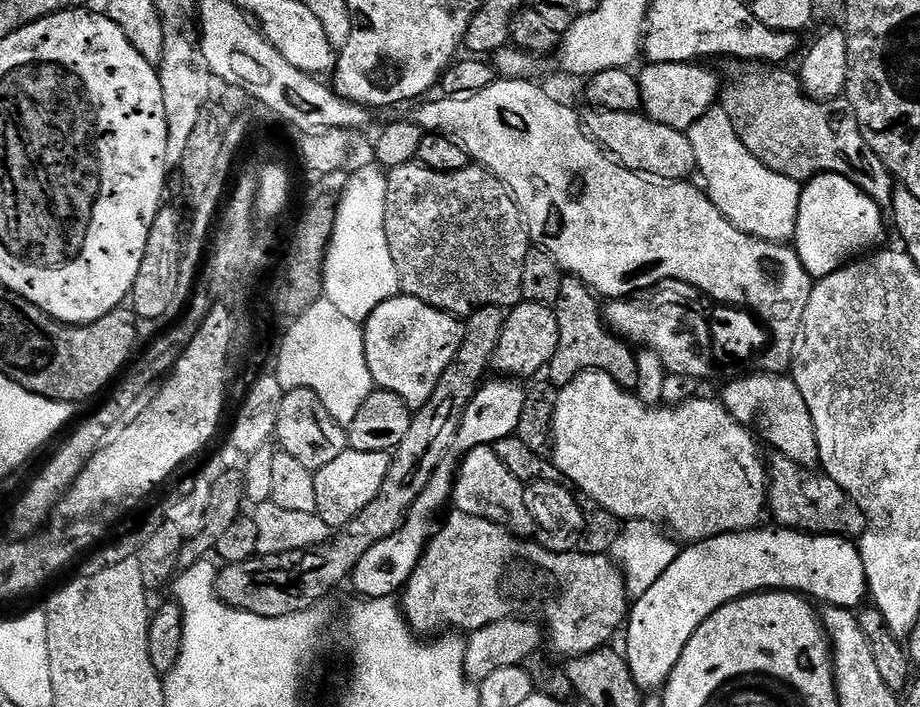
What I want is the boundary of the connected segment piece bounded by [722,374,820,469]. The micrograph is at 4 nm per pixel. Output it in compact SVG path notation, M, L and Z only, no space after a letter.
M759 374L732 380L724 388L722 403L728 413L745 426L751 420L760 419L759 435L776 447L779 455L798 462L804 468L815 469L820 463L818 438L814 434L814 418L810 418L810 406L802 398L802 390L788 374Z

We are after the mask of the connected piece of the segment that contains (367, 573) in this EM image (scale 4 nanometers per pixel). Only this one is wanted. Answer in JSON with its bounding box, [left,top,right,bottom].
[350,462,454,600]

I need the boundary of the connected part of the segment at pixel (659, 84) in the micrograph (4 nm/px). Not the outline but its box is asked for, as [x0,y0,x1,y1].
[638,62,722,132]

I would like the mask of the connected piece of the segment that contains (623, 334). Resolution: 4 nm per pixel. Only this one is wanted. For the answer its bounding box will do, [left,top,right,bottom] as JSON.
[602,286,712,378]

